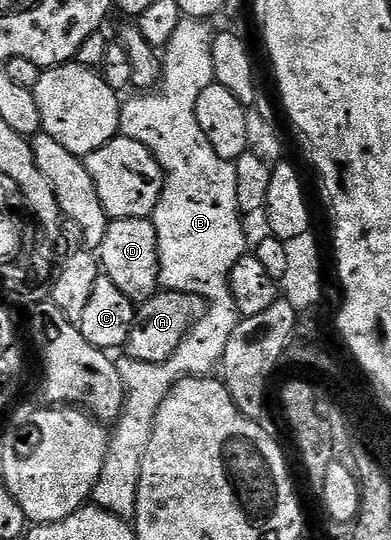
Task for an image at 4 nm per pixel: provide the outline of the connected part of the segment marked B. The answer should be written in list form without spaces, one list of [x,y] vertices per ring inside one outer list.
[[[183,16],[180,27],[176,27],[176,32],[172,39],[168,39],[161,54],[162,80],[156,91],[143,96],[146,98],[142,101],[142,109],[123,108],[118,124],[121,136],[136,139],[136,143],[144,143],[144,147],[148,147],[156,163],[160,163],[166,178],[152,214],[158,240],[158,284],[163,290],[172,293],[191,293],[207,304],[205,315],[190,328],[190,333],[182,340],[180,347],[176,347],[174,354],[164,363],[153,365],[129,359],[117,362],[120,379],[124,379],[126,402],[116,422],[118,430],[115,433],[113,430],[109,438],[104,467],[100,471],[100,479],[94,485],[92,501],[98,508],[127,519],[133,518],[136,511],[140,467],[154,430],[154,420],[160,403],[164,403],[174,384],[183,377],[208,377],[221,366],[228,339],[232,339],[232,331],[236,331],[240,320],[229,287],[230,272],[237,261],[248,253],[246,229],[242,226],[244,214],[238,207],[236,195],[236,167],[233,161],[225,161],[220,159],[220,155],[216,155],[212,143],[204,139],[204,131],[200,131],[200,122],[196,120],[196,99],[200,99],[204,87],[215,84],[212,43],[216,29],[210,24],[205,17]]]

